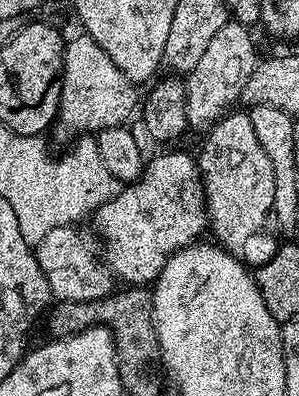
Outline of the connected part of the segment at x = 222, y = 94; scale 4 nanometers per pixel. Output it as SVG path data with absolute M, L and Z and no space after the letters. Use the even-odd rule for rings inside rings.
M231 19L219 27L219 35L211 39L199 63L195 63L193 70L187 74L187 119L194 130L197 128L205 131L216 125L227 110L234 106L231 104L240 100L247 79L251 79L259 60L257 49L253 46L253 37L249 33L252 33L250 26Z

